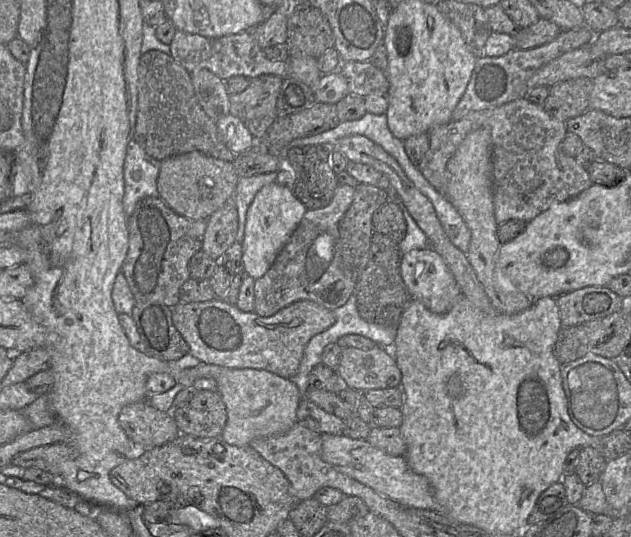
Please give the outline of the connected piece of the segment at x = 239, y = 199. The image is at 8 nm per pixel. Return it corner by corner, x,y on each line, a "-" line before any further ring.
277,172
256,174
249,177
239,177
234,199
238,212
238,231
235,242
242,243
244,239
246,214
257,192
265,185
277,181

